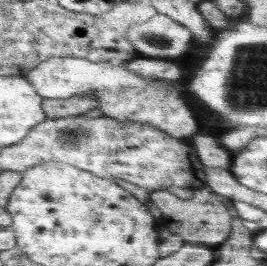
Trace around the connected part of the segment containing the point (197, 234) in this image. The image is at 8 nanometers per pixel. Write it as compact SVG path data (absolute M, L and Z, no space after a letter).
M210 187L195 189L193 194L190 199L180 199L165 190L150 194L152 202L161 211L160 223L170 227L171 234L179 235L185 243L206 243L206 245L222 243L230 235L234 219Z

